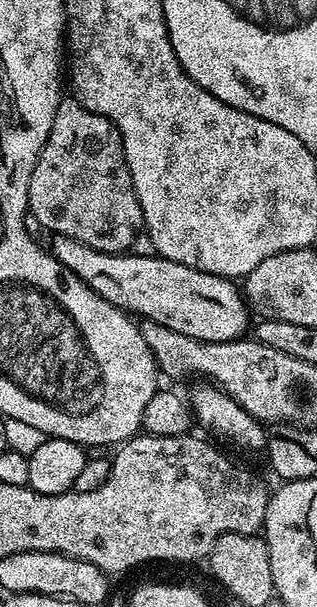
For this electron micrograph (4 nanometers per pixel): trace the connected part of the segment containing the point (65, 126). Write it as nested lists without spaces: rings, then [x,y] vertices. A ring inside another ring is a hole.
[[[62,99],[55,111],[55,123],[51,123],[51,135],[47,135],[47,143],[35,163],[35,171],[31,171],[27,213],[43,228],[50,229],[50,234],[70,237],[92,249],[120,254],[132,250],[134,241],[143,231],[145,220],[131,183],[123,139],[108,119],[92,113],[75,99]]]

